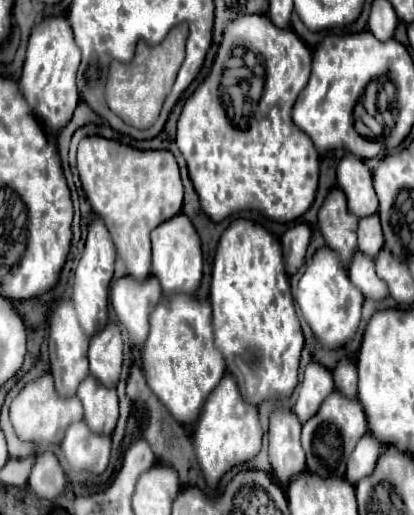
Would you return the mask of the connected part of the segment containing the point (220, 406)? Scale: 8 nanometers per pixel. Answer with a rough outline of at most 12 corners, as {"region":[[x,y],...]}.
{"region":[[226,373],[206,399],[194,451],[206,483],[254,459],[258,409]]}

